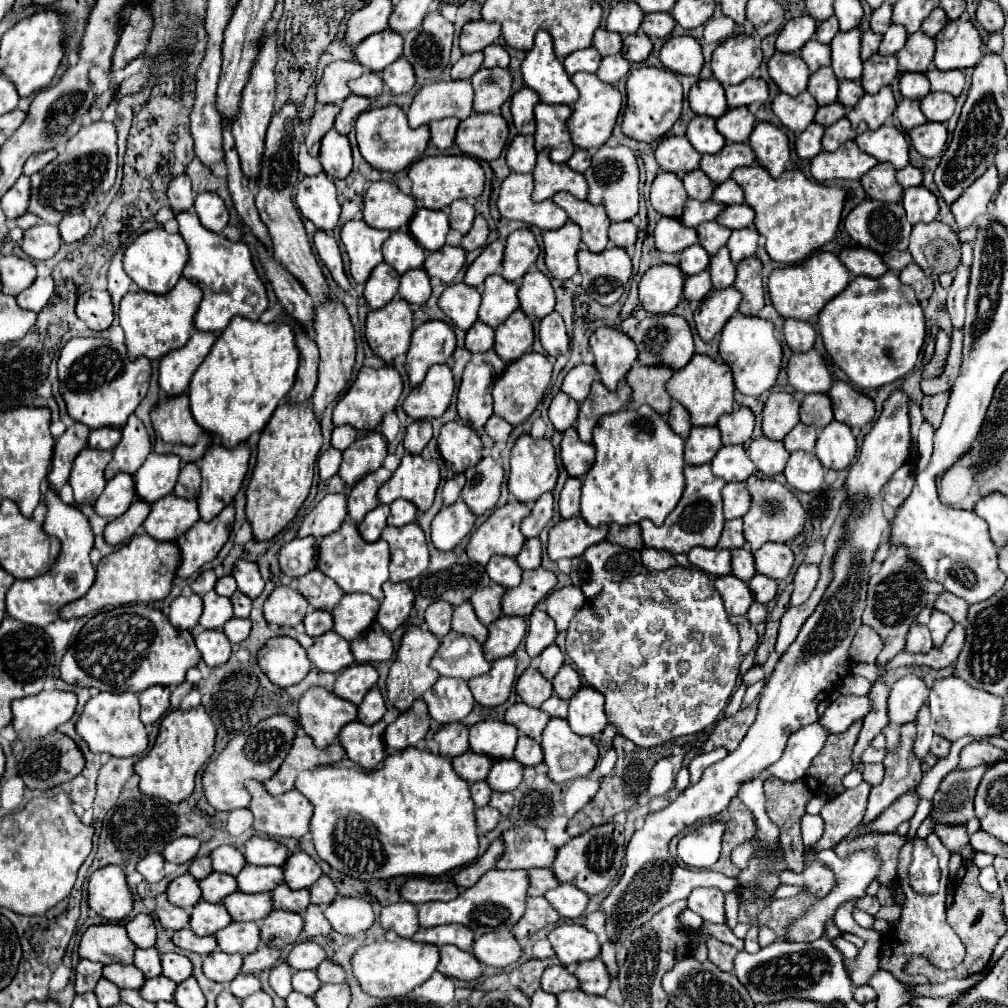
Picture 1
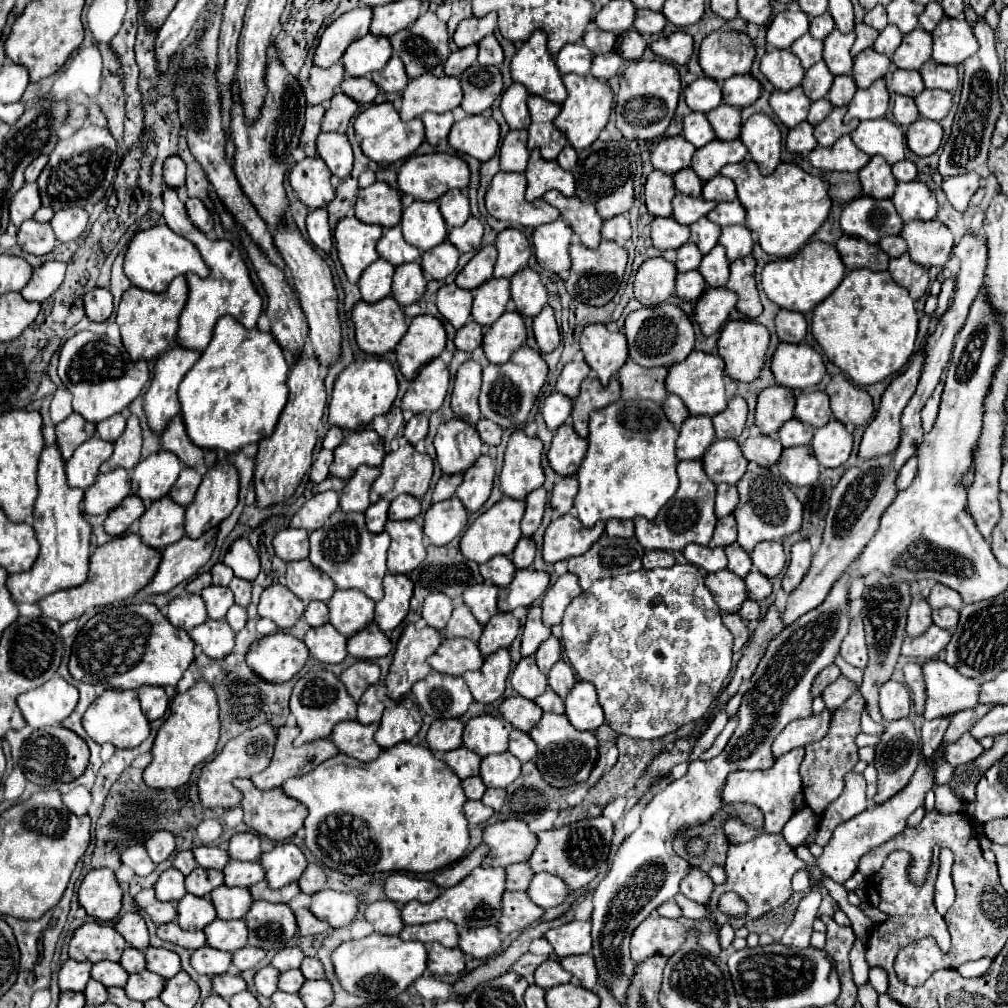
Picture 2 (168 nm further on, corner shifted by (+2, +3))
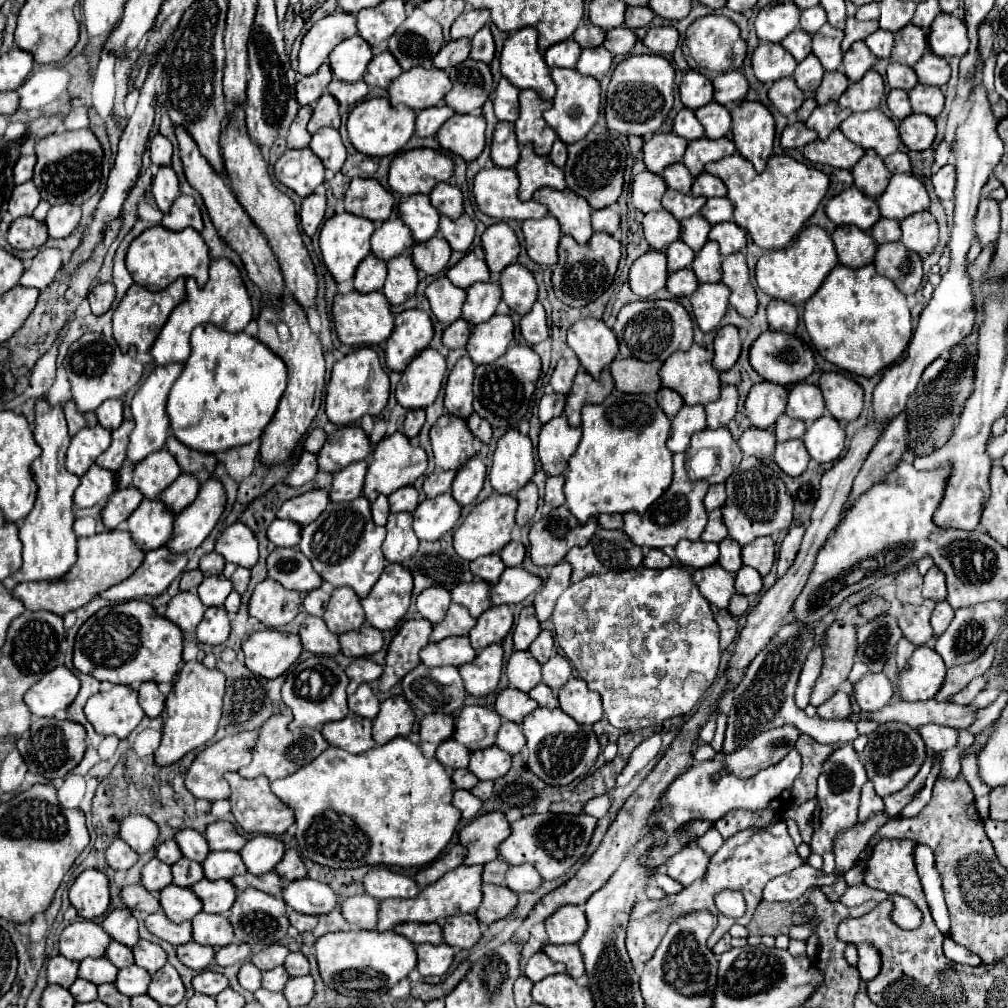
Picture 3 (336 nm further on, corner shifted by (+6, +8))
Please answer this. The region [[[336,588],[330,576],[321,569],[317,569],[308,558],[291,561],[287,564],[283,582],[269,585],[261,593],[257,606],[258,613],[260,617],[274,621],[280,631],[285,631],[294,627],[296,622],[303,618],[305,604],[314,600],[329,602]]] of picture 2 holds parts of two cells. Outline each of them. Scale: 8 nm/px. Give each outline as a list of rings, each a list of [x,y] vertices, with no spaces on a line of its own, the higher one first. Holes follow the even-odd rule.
[[[308,558],[288,563],[283,582],[304,604],[314,600],[329,602],[337,588],[330,576],[317,569]]]
[[[282,581],[266,587],[259,599],[260,617],[274,621],[280,631],[294,627],[303,618],[305,604]]]

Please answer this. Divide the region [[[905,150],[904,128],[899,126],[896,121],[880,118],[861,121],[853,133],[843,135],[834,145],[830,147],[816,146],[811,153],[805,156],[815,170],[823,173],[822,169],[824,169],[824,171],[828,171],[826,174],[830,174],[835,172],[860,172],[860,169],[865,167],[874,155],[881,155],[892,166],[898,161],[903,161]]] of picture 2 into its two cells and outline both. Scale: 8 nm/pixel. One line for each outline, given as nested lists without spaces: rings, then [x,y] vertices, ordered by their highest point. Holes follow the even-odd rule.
[[[880,118],[861,121],[851,133],[854,145],[869,155],[881,155],[892,166],[905,158],[905,130],[896,121]]]
[[[851,134],[843,135],[830,147],[816,146],[805,156],[815,170],[823,173],[822,169],[824,169],[828,171],[826,174],[860,172],[860,169],[871,159],[854,145]]]

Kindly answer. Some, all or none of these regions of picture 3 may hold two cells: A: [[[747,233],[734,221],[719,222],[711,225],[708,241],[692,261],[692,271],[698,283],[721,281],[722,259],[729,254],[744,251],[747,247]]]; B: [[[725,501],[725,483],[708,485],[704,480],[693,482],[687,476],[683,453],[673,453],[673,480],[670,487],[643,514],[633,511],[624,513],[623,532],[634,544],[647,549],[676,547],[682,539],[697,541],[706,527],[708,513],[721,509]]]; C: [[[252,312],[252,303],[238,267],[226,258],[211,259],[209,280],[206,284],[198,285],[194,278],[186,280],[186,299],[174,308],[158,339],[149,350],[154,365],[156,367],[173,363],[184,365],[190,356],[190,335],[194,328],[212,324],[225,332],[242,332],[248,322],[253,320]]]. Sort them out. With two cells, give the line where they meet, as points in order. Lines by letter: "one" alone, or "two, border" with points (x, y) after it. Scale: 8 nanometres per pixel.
A: two, border (708, 241), (713, 240), (718, 245), (719, 252), (723, 256)
B: two, border (709, 485), (702, 501), (707, 513)
C: one

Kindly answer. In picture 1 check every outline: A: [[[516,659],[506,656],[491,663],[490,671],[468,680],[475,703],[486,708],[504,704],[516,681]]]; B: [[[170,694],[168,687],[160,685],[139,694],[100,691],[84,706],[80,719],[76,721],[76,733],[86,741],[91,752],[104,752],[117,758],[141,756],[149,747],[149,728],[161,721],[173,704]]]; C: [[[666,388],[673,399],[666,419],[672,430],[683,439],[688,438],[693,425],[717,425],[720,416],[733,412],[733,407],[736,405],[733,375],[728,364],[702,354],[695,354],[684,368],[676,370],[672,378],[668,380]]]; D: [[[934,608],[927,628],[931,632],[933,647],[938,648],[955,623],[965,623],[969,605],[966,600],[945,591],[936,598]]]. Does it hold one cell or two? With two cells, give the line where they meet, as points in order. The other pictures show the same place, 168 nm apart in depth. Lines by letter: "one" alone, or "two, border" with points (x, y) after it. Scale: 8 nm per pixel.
A: one
B: two, border (139, 694), (139, 718), (148, 728)
C: two, border (673, 401), (676, 400), (683, 406), (693, 424)
D: two, border (935, 609), (943, 611), (954, 623)

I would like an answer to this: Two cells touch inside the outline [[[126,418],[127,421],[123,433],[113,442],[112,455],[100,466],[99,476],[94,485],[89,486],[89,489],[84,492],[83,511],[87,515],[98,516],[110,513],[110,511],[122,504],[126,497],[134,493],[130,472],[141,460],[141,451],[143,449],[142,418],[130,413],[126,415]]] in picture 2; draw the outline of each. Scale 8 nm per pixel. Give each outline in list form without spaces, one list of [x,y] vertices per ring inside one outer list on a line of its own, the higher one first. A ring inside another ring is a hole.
[[[128,413],[124,431],[113,442],[113,452],[110,458],[102,463],[99,474],[123,468],[131,472],[141,460],[143,449],[142,418]]]
[[[119,468],[99,474],[94,485],[84,492],[83,511],[87,515],[95,516],[110,513],[133,493],[130,472],[126,469]]]

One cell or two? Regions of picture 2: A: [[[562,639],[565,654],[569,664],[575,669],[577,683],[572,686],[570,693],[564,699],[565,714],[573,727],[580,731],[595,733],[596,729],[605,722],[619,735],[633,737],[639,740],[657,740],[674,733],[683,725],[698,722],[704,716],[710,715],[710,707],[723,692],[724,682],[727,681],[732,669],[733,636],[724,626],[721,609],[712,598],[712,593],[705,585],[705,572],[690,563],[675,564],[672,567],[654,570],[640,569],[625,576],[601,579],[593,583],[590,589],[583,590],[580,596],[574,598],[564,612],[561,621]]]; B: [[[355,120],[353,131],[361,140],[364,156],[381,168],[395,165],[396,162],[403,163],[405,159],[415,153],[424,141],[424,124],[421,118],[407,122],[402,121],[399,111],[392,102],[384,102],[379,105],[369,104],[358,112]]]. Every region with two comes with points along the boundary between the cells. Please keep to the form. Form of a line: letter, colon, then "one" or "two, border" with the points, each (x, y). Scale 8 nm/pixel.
A: two, border (578, 679), (587, 680), (595, 689), (605, 721)
B: one

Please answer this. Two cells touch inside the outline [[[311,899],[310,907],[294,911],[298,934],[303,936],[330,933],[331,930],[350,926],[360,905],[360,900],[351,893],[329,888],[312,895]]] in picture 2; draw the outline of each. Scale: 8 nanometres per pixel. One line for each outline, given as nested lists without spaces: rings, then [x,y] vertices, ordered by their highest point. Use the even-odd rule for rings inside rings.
[[[324,890],[311,896],[310,912],[330,925],[330,930],[350,926],[356,919],[360,900],[351,893]]]
[[[300,907],[294,911],[299,929],[298,934],[303,936],[318,935],[319,933],[330,933],[330,925],[323,919],[318,919],[310,912],[309,907]]]

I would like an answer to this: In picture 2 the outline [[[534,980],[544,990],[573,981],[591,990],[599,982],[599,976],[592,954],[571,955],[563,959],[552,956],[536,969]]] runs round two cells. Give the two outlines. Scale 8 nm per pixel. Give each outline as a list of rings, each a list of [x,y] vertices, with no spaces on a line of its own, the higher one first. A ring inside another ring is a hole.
[[[592,954],[571,955],[558,959],[567,973],[583,988],[591,990],[598,982],[598,969]]]
[[[550,957],[541,963],[534,972],[535,984],[547,990],[555,985],[563,985],[574,981],[573,976],[563,969],[557,957]]]

